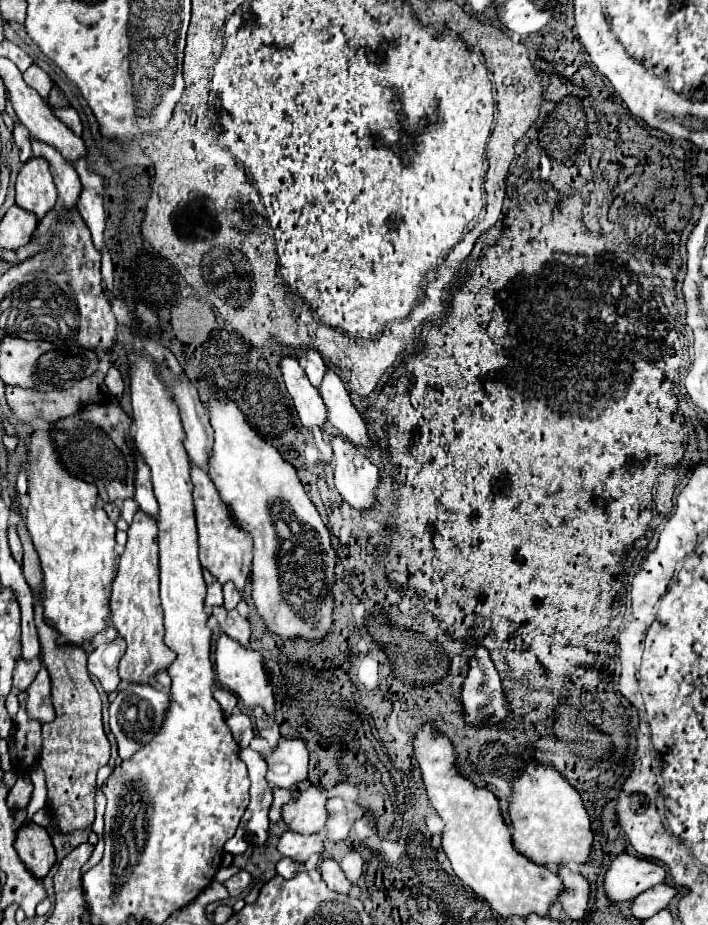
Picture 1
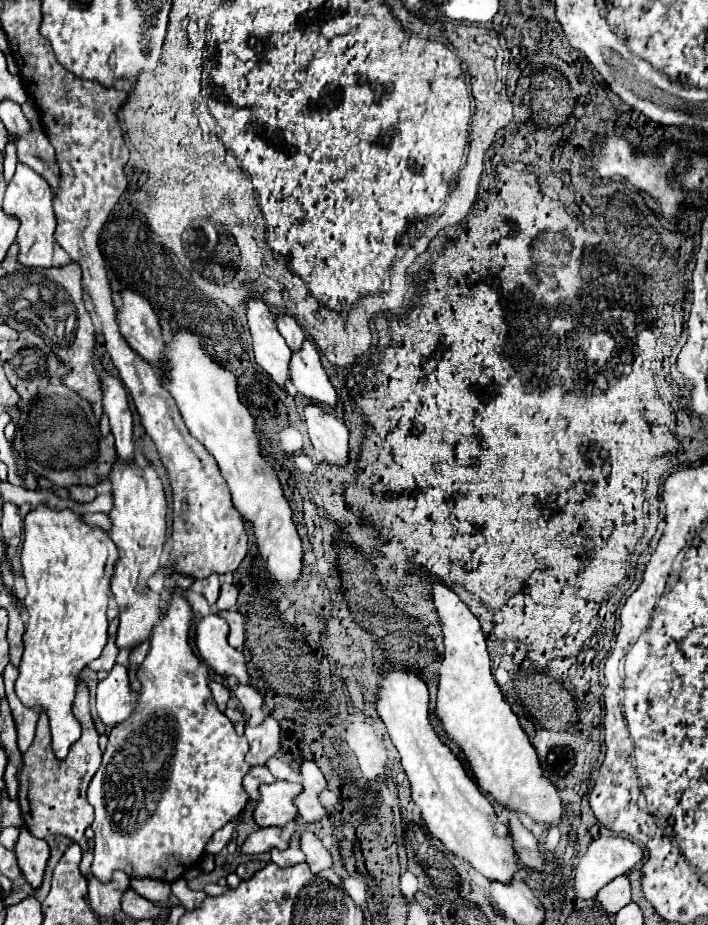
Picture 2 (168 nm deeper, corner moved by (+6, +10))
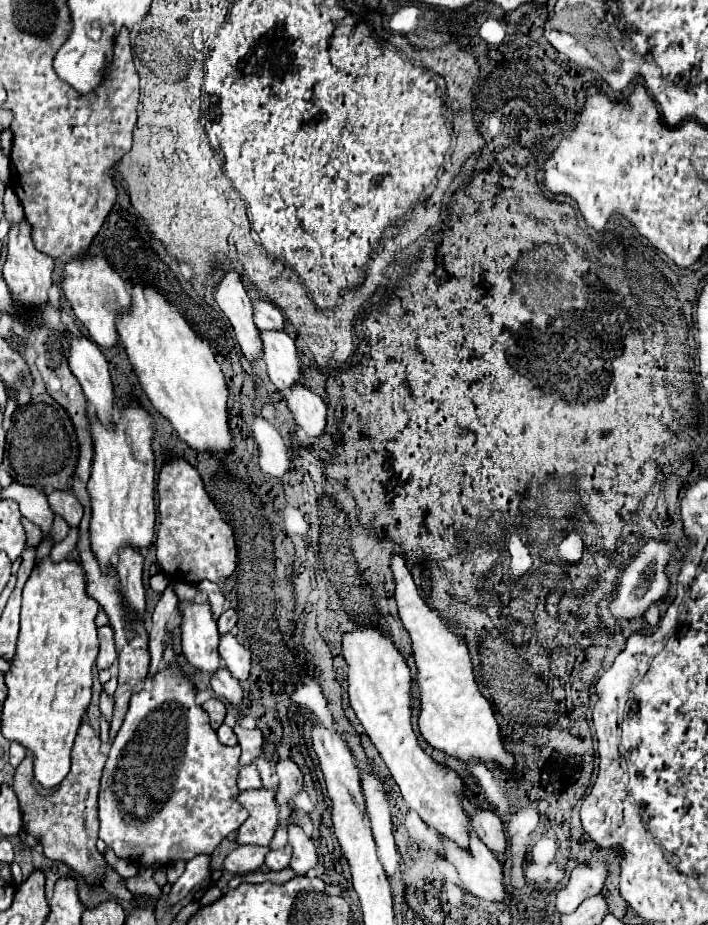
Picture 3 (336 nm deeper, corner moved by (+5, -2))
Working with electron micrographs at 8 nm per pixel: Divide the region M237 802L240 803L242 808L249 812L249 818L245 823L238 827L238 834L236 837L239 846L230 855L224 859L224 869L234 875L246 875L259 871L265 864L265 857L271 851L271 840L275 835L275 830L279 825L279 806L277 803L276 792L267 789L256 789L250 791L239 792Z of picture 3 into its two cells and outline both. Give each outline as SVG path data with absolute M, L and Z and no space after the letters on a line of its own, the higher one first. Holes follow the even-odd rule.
M264 788L242 791L237 802L249 812L249 818L238 827L237 844L270 846L281 823L276 792Z
M239 844L237 849L224 859L224 869L234 875L246 875L259 871L265 864L265 857L271 851L271 846Z

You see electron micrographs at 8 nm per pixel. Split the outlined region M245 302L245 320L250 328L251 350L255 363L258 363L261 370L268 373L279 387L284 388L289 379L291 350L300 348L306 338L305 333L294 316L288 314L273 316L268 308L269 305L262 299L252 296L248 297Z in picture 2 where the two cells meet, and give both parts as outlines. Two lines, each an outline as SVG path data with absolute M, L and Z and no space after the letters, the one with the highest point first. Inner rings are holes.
M248 297L245 301L245 320L250 328L251 350L255 363L284 388L289 379L291 349L274 321L274 316L262 299Z
M284 314L284 315L275 315L274 321L278 328L280 335L284 337L286 344L291 350L297 350L300 348L301 343L305 340L305 333L300 328L299 323L297 323L294 316Z

